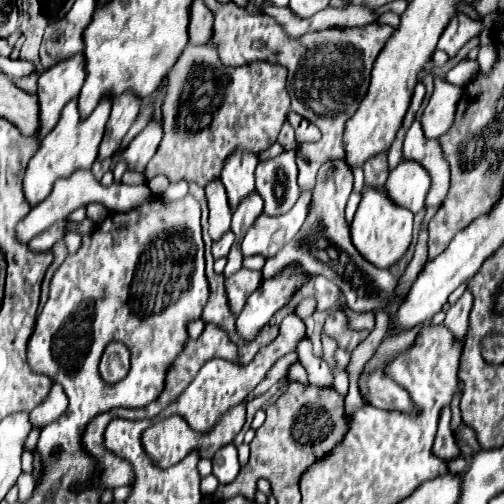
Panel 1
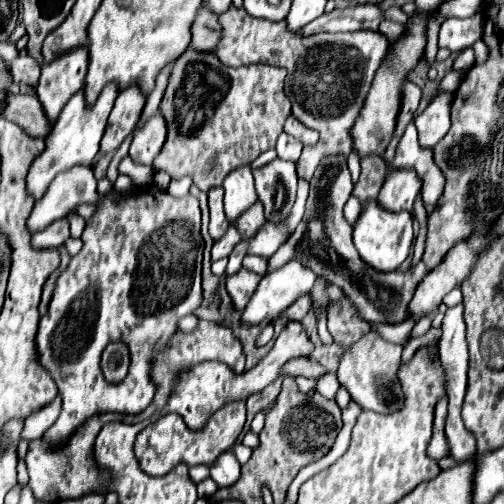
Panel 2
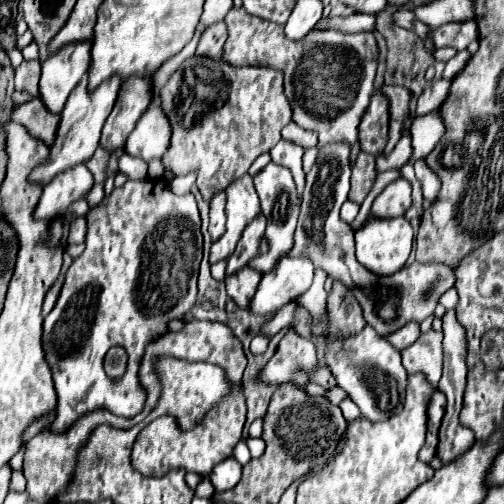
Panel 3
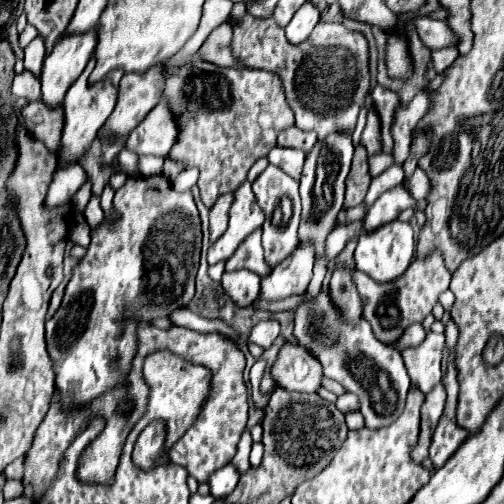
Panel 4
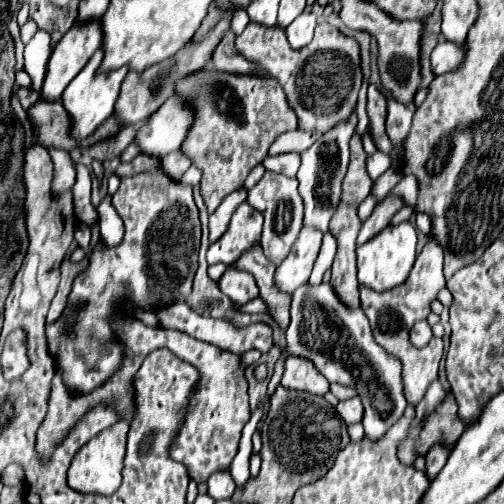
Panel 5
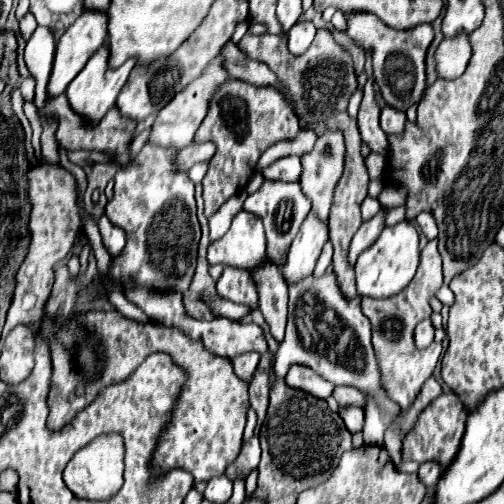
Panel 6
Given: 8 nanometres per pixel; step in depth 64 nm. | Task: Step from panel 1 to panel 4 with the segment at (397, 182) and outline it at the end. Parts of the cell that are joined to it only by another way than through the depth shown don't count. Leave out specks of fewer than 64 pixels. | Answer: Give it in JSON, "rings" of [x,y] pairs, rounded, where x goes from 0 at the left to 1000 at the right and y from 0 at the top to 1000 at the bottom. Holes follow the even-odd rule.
{"rings":[[[790,365],[774,377],[766,377],[730,417],[722,452],[738,456],[750,452],[754,444],[766,444],[770,437],[786,437],[794,429],[798,417],[806,413],[825,413],[825,397],[817,393],[817,385],[810,381],[810,373],[802,365]]]}

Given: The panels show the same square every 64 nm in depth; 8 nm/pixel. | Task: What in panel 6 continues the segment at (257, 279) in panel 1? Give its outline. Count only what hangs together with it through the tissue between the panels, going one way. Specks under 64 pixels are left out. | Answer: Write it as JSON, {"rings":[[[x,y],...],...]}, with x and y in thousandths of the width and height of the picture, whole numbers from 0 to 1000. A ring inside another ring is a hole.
{"rings":[[[444,528],[440,548],[429,560],[429,575],[440,591],[460,595],[468,603],[492,603],[500,611],[512,607],[512,579],[500,548],[492,548],[488,536],[464,532],[464,528]]]}

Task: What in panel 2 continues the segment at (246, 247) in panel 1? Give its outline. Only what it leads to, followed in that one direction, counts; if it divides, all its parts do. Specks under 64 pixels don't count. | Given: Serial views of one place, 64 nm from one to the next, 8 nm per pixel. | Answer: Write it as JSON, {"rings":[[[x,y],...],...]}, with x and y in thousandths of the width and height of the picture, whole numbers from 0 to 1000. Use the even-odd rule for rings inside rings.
{"rings":[[[591,357],[589,391],[575,429],[560,440],[528,437],[528,444],[520,452],[512,452],[512,460],[494,474],[492,504],[512,504],[524,512],[536,512],[567,480],[575,460],[587,456],[587,448],[599,440],[613,387],[611,363],[605,357]]]}

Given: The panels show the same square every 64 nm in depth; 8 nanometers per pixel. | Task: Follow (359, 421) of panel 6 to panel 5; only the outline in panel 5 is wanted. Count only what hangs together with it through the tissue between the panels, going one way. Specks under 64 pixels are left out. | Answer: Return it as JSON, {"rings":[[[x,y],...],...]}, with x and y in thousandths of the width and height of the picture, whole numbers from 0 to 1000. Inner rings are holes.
{"rings":[[[710,786],[690,790],[690,794],[675,794],[667,806],[671,821],[694,841],[694,837],[710,837],[718,829],[718,798]]]}

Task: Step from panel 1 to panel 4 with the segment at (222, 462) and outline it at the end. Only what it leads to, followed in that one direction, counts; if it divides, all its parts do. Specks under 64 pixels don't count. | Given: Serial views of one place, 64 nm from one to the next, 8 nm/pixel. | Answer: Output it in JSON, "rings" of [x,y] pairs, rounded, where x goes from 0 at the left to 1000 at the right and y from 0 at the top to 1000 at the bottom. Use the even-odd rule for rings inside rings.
{"rings":[[[448,921],[440,929],[433,929],[429,937],[421,937],[413,960],[417,960],[417,980],[425,988],[444,988],[452,984],[452,976],[460,976],[460,968],[468,968],[476,952],[476,937],[468,933],[464,921]]]}

